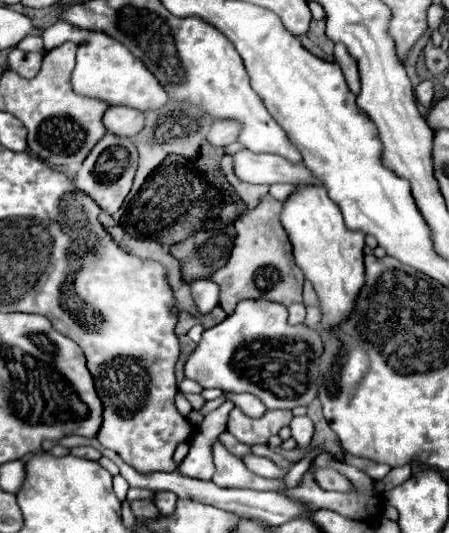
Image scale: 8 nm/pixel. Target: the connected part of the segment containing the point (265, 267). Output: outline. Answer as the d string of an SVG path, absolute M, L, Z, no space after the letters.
M267 194L263 196L257 208L243 214L235 222L237 238L231 258L219 272L211 276L211 280L215 280L221 286L219 306L227 314L231 314L235 306L245 298L267 298L285 306L291 306L293 302L301 302L303 276L297 268L293 268L293 246L279 220L281 210L283 210L283 202Z

